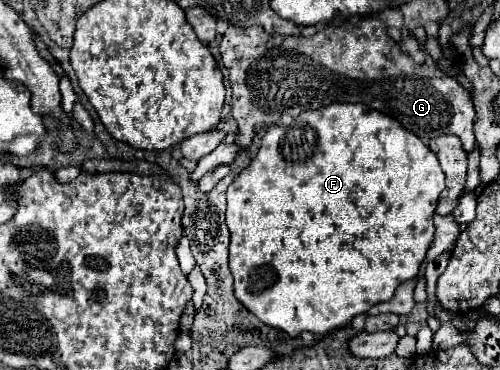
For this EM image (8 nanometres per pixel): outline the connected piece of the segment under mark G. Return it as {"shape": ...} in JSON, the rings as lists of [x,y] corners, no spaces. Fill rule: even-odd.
{"shape":[[[354,17],[344,21],[342,25],[332,25],[330,31],[320,31],[314,37],[284,37],[284,35],[268,35],[262,27],[228,27],[222,41],[220,41],[220,55],[222,63],[228,69],[228,79],[232,85],[232,117],[236,119],[238,131],[238,145],[250,145],[252,127],[256,125],[266,127],[272,125],[280,113],[286,115],[300,115],[306,109],[318,109],[318,105],[332,105],[338,101],[346,103],[362,103],[370,109],[386,113],[394,117],[402,127],[418,135],[422,141],[438,137],[438,135],[456,135],[460,137],[464,151],[472,151],[476,147],[474,137],[474,105],[470,93],[452,77],[444,75],[436,67],[418,65],[408,57],[396,41],[388,35],[386,25],[378,17]]]}

